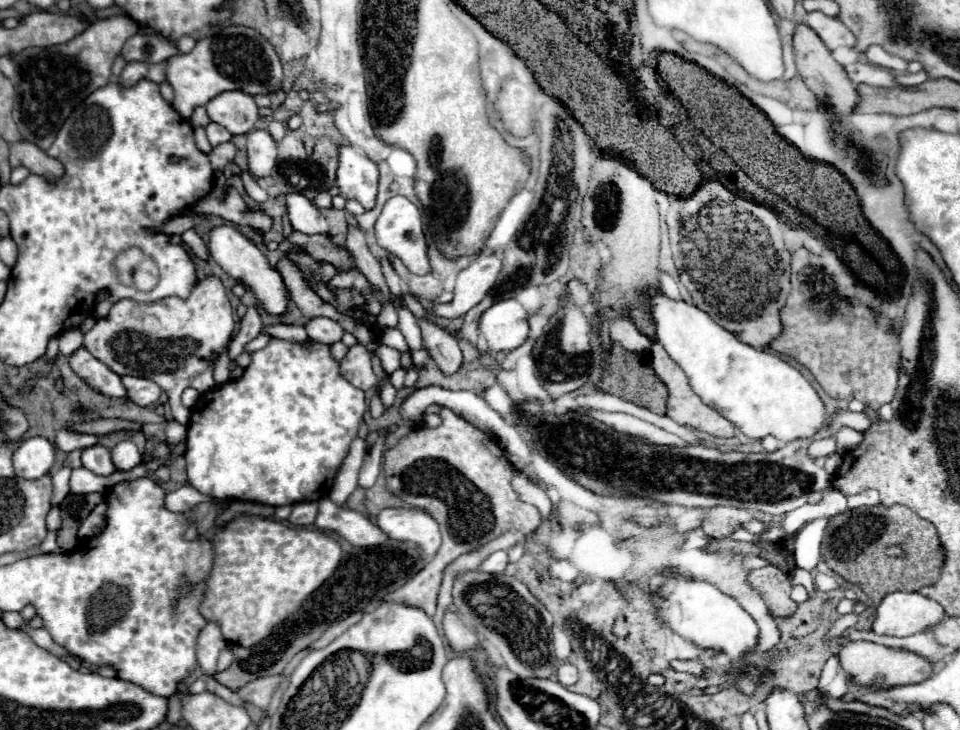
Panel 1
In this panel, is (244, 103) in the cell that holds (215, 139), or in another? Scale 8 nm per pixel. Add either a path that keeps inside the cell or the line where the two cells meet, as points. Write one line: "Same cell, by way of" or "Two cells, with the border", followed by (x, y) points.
Two cells, with the border (211, 121), (221, 124), (222, 126), (224, 126), (224, 128), (226, 128), (226, 130), (228, 130), (228, 132), (230, 132), (230, 134), (233, 135)

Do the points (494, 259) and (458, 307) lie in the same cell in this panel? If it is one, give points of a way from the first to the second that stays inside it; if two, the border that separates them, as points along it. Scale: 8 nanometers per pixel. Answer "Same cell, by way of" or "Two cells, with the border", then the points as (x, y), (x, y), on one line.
Same cell, by way of (493, 270)

